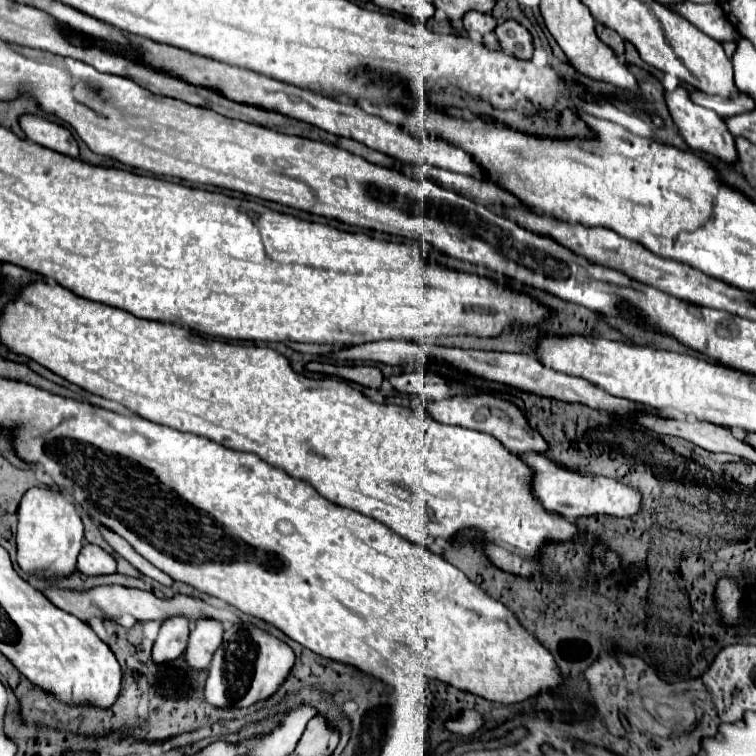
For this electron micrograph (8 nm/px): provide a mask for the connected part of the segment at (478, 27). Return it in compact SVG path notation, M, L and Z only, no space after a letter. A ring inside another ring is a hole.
M469 11L465 17L463 17L463 27L469 29L469 31L477 31L481 35L493 31L497 25L495 17L491 13L481 13L481 11Z

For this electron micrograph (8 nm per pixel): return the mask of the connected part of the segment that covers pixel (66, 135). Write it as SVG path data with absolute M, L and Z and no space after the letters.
M23 113L19 117L19 125L25 131L27 139L31 139L33 143L53 149L57 153L69 155L69 157L79 155L77 141L67 127L57 125L55 121L43 117L43 115L35 115L35 113Z

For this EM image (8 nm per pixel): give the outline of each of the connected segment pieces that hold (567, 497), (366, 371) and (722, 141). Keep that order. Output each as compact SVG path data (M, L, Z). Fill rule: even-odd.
M523 453L517 455L529 469L531 469L531 485L535 491L535 499L543 505L543 509L549 509L551 513L557 513L567 519L583 517L583 515L617 515L627 517L635 515L641 505L641 493L629 485L623 485L621 481L577 473L565 467L557 467L553 461L539 453Z
M311 361L307 363L307 371L341 377L345 381L353 381L371 389L379 389L383 381L381 371L373 365L339 365L339 363L329 363L329 361Z
M679 85L675 91L665 91L665 101L667 101L667 107L669 107L669 113L679 129L679 133L683 135L683 139L687 141L687 145L691 149L699 149L699 151L705 151L705 153L713 153L717 155L719 159L723 161L729 161L729 163L735 163L737 161L737 153L735 153L735 139L733 135L729 133L727 129L727 123L715 113L715 111L709 111L705 107L699 107L691 101L691 93Z

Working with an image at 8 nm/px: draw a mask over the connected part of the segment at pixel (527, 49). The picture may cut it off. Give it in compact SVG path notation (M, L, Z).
M503 21L501 25L497 25L495 33L499 37L503 51L507 51L515 57L531 59L531 55L533 55L531 35L523 25L519 25L517 21Z

